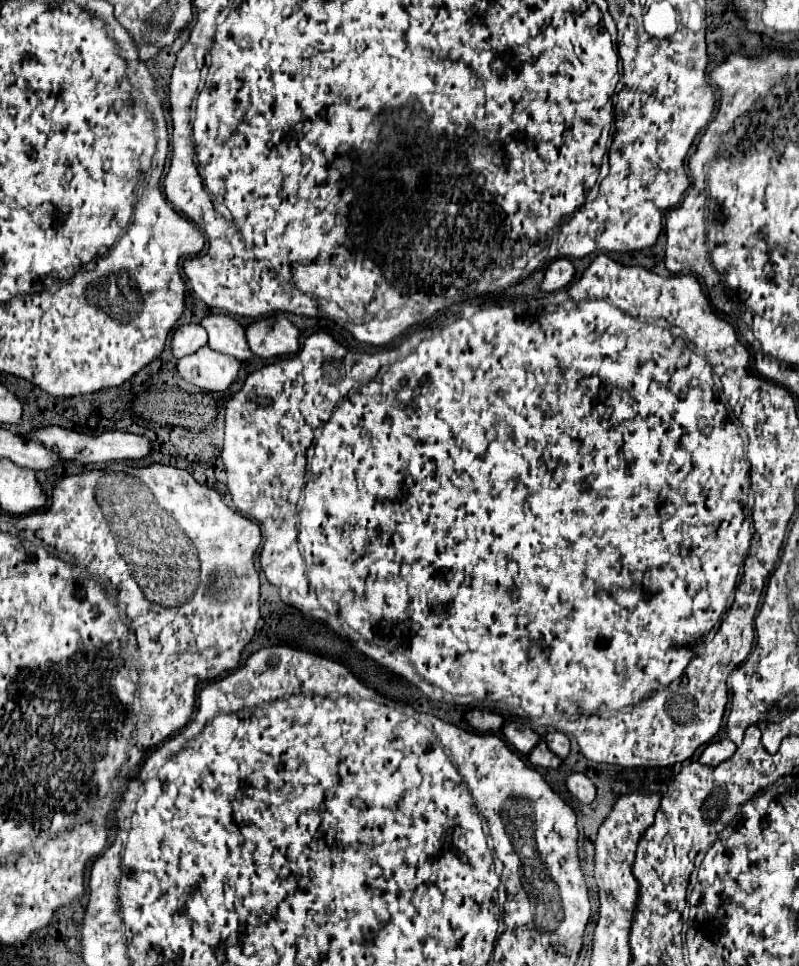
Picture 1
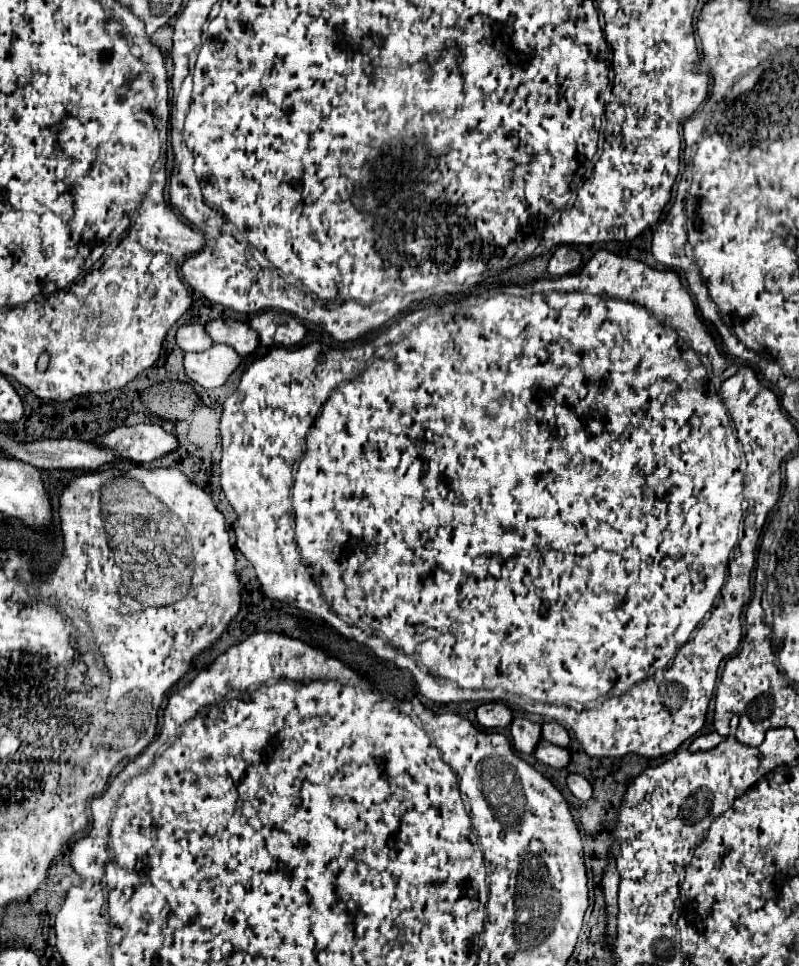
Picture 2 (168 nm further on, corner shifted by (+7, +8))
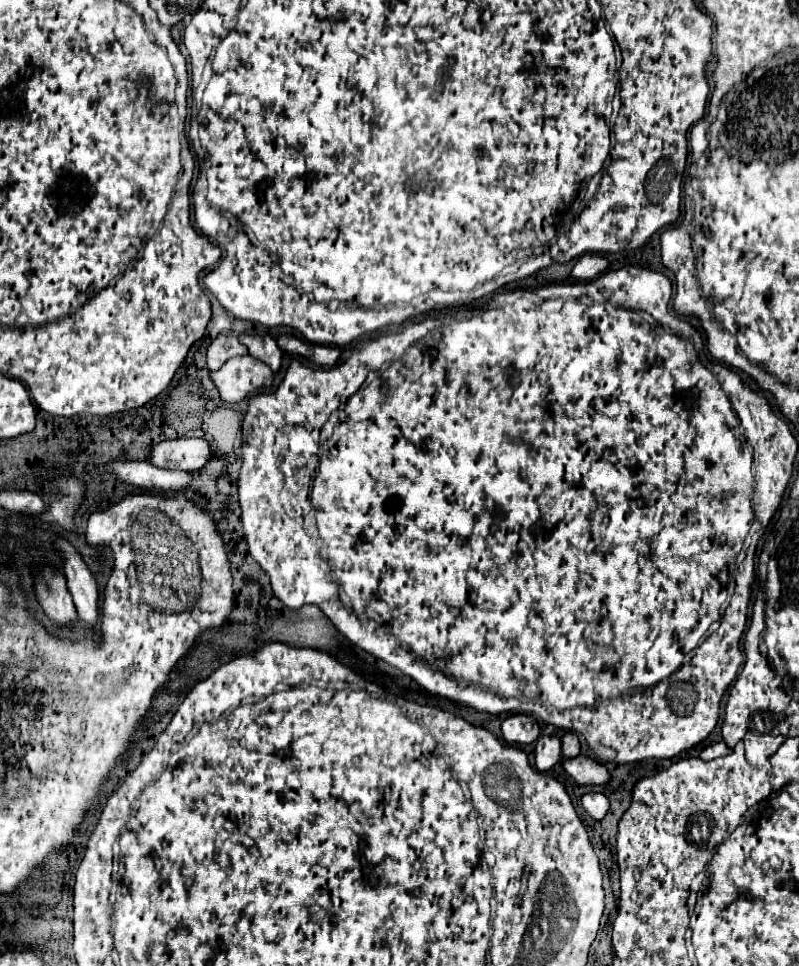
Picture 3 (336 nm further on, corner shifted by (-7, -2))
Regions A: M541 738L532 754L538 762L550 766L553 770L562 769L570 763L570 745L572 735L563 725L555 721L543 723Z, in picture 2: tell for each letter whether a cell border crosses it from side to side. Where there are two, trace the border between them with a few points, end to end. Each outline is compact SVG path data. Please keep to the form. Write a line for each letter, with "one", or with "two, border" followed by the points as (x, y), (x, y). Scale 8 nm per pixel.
A: two, border (542, 738), (555, 744), (567, 748)

